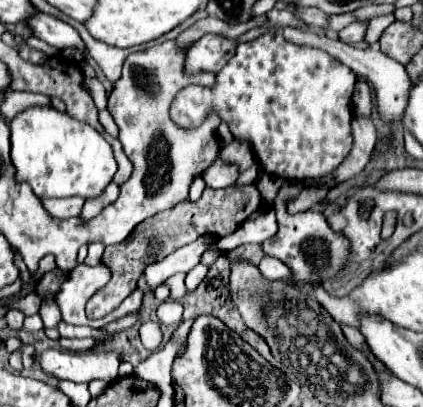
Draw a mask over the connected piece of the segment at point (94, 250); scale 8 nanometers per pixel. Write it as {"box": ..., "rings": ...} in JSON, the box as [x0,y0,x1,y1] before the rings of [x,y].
{"box":[84,242,105,265],"rings":[[[97,242],[88,245],[88,253],[84,260],[87,265],[98,265],[100,261],[92,261],[92,259],[100,259],[104,253],[105,245]]]}

